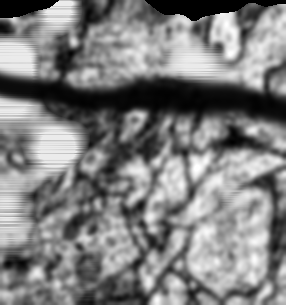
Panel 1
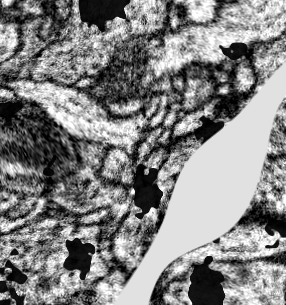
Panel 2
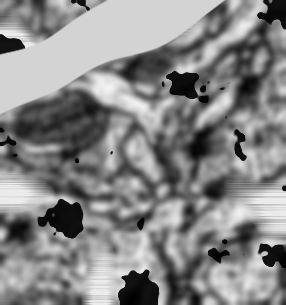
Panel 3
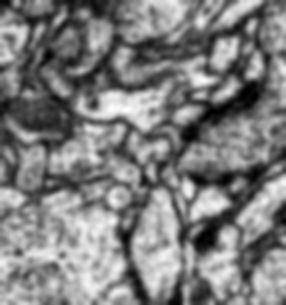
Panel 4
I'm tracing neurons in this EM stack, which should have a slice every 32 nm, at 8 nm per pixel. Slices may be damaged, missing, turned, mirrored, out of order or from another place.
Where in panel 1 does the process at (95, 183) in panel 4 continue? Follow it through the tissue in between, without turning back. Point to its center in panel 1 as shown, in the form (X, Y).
(117, 187)

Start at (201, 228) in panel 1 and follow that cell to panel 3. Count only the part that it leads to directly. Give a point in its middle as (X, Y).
(245, 273)

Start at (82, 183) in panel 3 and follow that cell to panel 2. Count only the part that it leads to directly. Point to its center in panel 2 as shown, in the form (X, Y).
(84, 194)

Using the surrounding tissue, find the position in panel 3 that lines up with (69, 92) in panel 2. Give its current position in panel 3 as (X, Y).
(105, 75)

